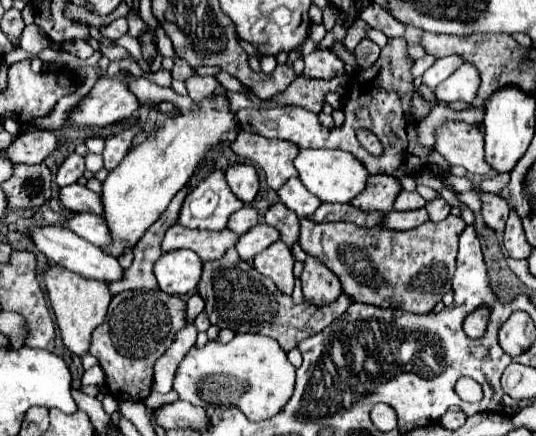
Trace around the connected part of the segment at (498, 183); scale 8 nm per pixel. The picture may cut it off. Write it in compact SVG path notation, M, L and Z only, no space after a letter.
M509 173L500 174L492 179L484 180L477 185L477 190L500 196L502 189L509 182Z

